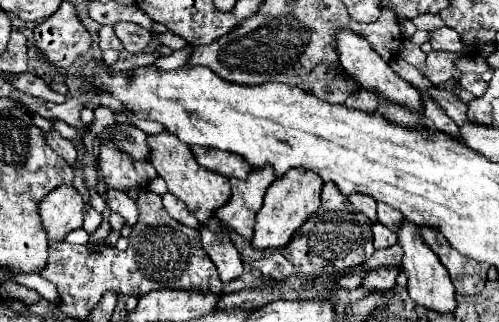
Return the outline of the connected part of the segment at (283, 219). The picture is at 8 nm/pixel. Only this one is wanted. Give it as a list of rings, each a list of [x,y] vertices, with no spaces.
[[[292,170],[284,180],[274,180],[266,192],[264,206],[260,208],[256,216],[254,226],[254,238],[250,240],[254,250],[268,250],[268,248],[284,248],[292,240],[292,236],[298,232],[300,224],[308,220],[310,214],[314,214],[320,208],[320,190],[322,180],[314,172],[308,170]]]

